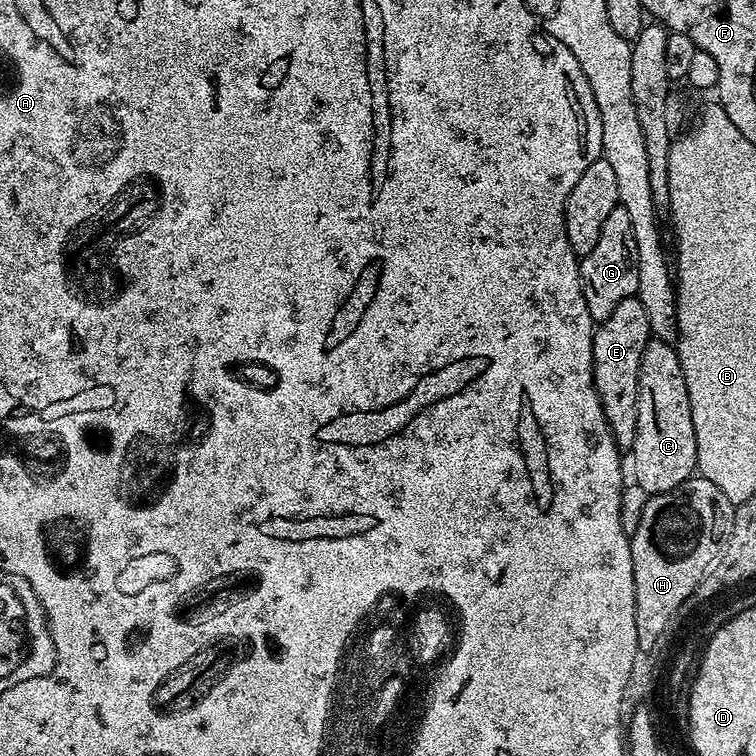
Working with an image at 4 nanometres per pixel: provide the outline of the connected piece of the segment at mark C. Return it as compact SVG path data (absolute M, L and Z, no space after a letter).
M660 339L648 341L642 350L642 366L638 382L638 430L630 450L631 479L649 496L682 486L697 475L698 442L694 438L694 418L690 414L690 394L682 374L680 359L671 343Z

